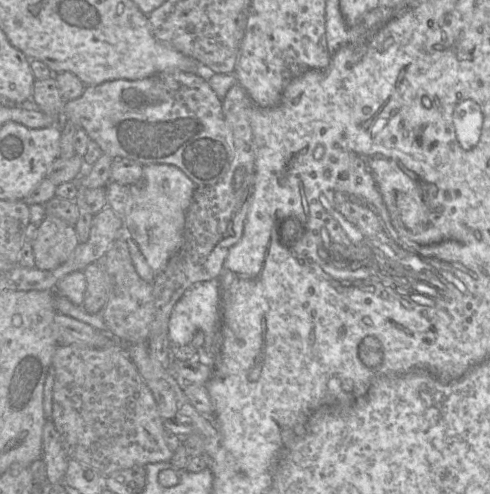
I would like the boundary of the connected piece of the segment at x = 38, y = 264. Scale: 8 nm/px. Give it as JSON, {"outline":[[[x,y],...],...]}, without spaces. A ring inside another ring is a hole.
{"outline":[[[45,216],[33,240],[35,268],[53,270],[65,263],[80,243],[74,225]]]}

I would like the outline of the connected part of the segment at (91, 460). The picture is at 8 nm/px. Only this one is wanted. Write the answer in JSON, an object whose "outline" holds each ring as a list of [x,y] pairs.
{"outline":[[[114,341],[101,349],[58,345],[51,361],[51,367],[55,370],[52,421],[63,448],[69,459],[77,460],[106,477],[133,466],[169,462],[174,455],[164,439],[163,421],[153,394],[127,354],[124,344]]]}

